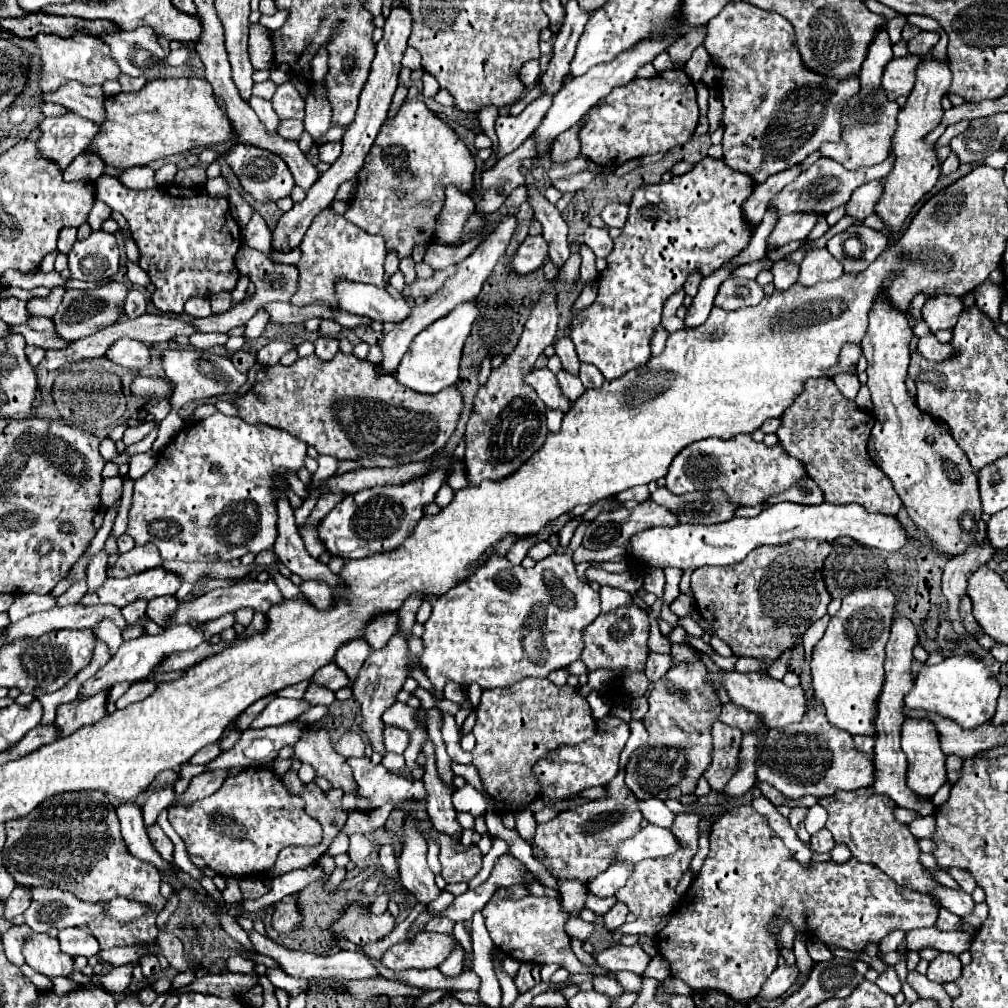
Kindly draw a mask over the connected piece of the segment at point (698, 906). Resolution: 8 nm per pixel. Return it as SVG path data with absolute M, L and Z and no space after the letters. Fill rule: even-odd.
M732 808L720 816L710 836L710 854L704 860L702 872L696 876L684 908L676 910L662 932L656 934L658 952L670 962L672 976L686 982L692 990L722 990L734 1000L756 998L766 978L778 962L778 946L766 926L774 914L782 914L784 922L794 922L794 928L806 936L816 936L826 944L836 944L852 952L862 952L866 942L880 942L888 932L900 928L930 928L938 920L938 906L928 894L918 894L906 886L898 886L890 876L876 866L862 864L850 858L846 864L812 864L800 866L768 822L752 808Z

